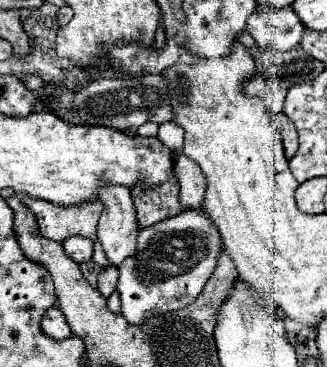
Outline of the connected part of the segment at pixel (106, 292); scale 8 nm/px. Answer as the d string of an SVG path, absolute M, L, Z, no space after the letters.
M106 267L98 277L98 291L104 297L110 297L110 293L116 291L116 281L118 281L118 269L116 267Z

